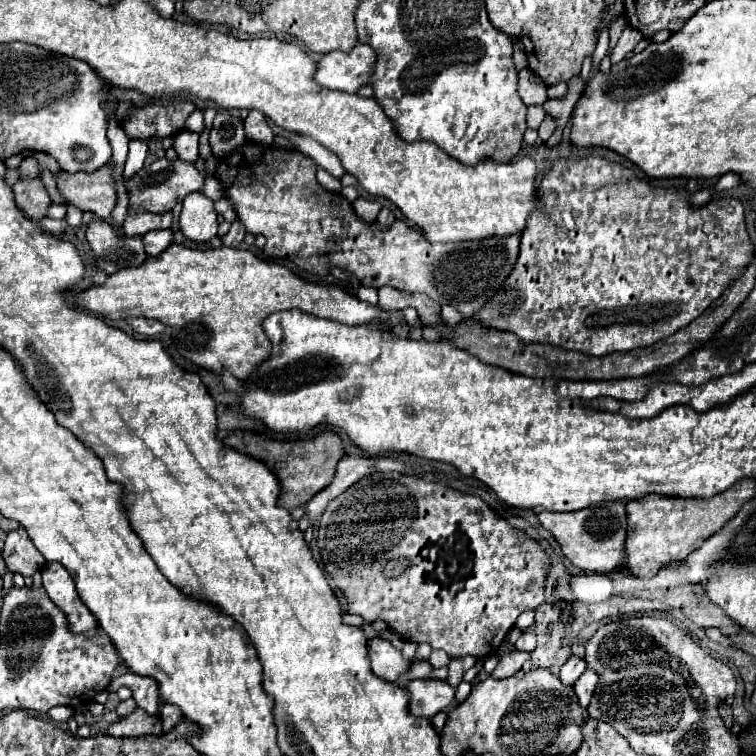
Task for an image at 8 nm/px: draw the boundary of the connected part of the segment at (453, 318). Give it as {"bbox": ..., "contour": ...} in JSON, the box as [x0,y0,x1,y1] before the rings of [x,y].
{"bbox":[441,304,463,326],"contour":[[[447,304],[441,307],[441,314],[442,318],[447,321],[447,324],[450,324],[450,326],[454,326],[454,324],[457,324],[463,318],[456,308]]]}

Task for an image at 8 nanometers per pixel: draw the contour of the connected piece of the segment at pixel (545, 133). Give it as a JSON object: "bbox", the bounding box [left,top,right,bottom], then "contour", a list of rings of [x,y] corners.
{"bbox":[537,116,556,142],"contour":[[[546,116],[537,130],[539,139],[546,142],[554,130],[556,130],[556,120],[552,116]]]}

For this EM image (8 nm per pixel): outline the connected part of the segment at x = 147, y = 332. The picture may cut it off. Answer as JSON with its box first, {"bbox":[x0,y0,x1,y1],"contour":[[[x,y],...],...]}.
{"bbox":[126,316,164,336],"contour":[[[136,316],[136,318],[128,318],[126,322],[128,322],[138,334],[142,334],[142,336],[154,336],[154,334],[164,332],[164,324],[160,324],[158,320],[152,320],[152,318]]]}

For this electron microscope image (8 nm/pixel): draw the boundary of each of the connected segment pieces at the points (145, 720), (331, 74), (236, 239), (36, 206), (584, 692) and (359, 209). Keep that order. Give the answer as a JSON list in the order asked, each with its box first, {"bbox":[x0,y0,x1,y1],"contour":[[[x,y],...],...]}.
[{"bbox":[108,708,162,736],"contour":[[[136,708],[130,716],[120,718],[108,728],[110,736],[146,736],[146,734],[162,734],[162,722],[158,722],[158,716],[150,716],[144,710]]]},{"bbox":[316,44,374,92],"contour":[[[356,44],[350,54],[330,52],[318,62],[316,82],[330,90],[358,92],[368,84],[374,72],[374,50],[366,44]]]},{"bbox":[220,218,246,248],"contour":[[[236,218],[236,220],[232,222],[228,234],[220,238],[220,240],[222,240],[222,246],[224,246],[224,248],[238,246],[238,244],[244,240],[244,234],[246,234],[246,226],[244,226],[244,222],[242,222],[240,218]]]},{"bbox":[12,178,52,220],"contour":[[[34,178],[34,180],[20,180],[12,186],[14,198],[18,208],[24,210],[24,214],[32,220],[42,220],[46,218],[48,208],[52,206],[52,198],[46,190],[46,186],[42,184],[42,178]]]},{"bbox":[574,668,598,706],"contour":[[[586,668],[584,674],[578,678],[578,682],[574,684],[574,692],[576,692],[582,706],[590,704],[590,698],[592,698],[592,694],[596,690],[596,684],[598,684],[598,674],[594,674],[594,670]]]},{"bbox":[352,198,382,222],"contour":[[[356,198],[352,206],[354,206],[356,216],[360,220],[364,220],[364,222],[374,222],[378,212],[380,212],[380,208],[382,208],[378,202],[372,202],[372,200],[366,200],[366,198]]]}]

